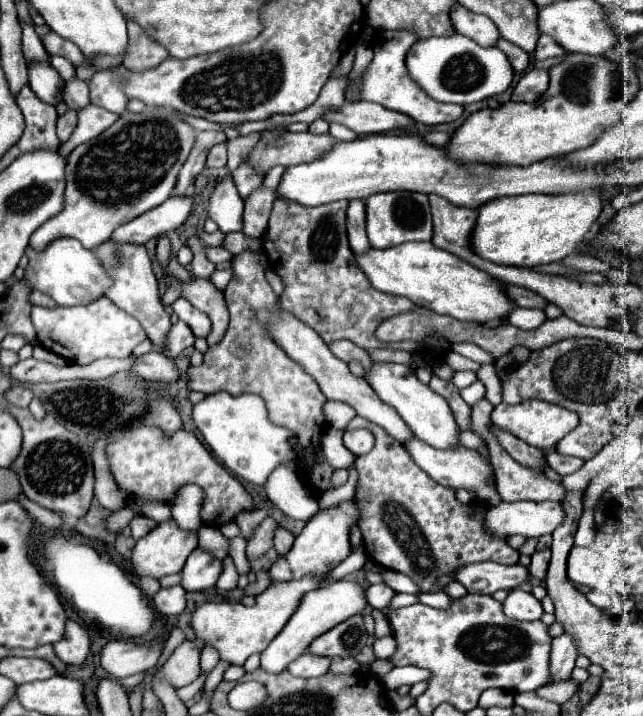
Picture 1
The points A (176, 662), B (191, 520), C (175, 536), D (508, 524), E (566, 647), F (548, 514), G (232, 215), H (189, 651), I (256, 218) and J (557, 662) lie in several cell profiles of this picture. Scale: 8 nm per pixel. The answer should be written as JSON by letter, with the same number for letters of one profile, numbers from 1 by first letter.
{"A":1,"B":2,"C":3,"D":4,"E":5,"F":4,"G":6,"H":1,"I":7,"J":5}

